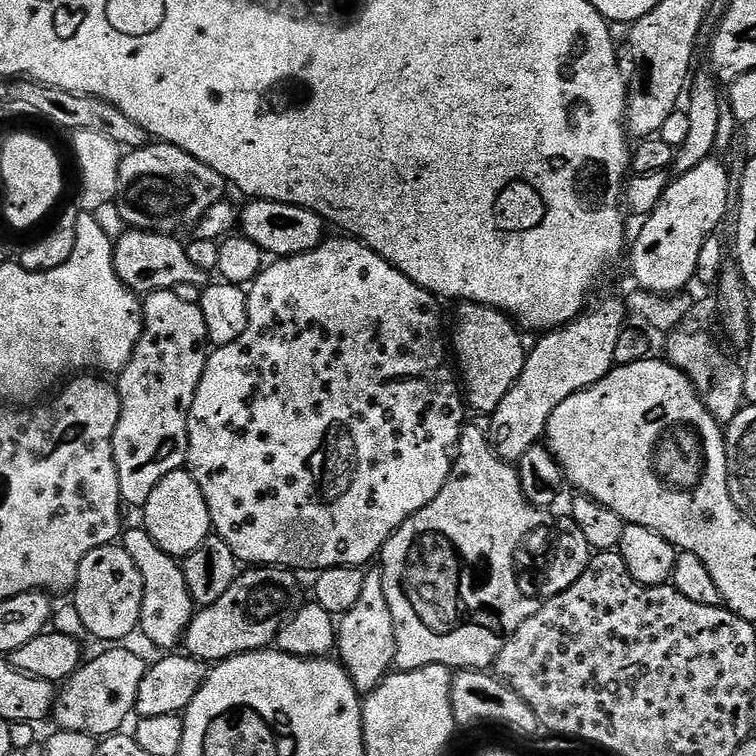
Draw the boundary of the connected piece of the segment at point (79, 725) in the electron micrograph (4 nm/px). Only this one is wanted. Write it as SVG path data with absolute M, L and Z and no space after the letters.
M112 646L109 652L93 660L85 659L74 675L63 681L51 714L59 731L103 738L117 735L123 729L120 727L127 722L128 715L131 717L136 711L138 686L142 686L142 678L150 667L149 661L124 647L128 646Z

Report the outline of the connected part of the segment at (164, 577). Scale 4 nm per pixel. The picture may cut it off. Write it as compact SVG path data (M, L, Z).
M136 526L123 533L122 547L130 558L134 558L134 566L142 574L144 583L144 597L142 598L142 614L140 615L139 631L156 648L160 650L172 650L175 644L183 641L193 616L198 611L198 606L192 600L190 590L186 586L184 569L177 557L166 554L150 538L150 534L143 526Z

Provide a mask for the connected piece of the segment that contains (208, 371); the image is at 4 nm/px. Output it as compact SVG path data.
M326 238L318 247L306 254L273 259L265 267L264 271L252 281L247 289L248 321L246 322L246 330L242 330L242 338L230 342L230 346L222 346L215 349L209 355L202 378L198 382L198 390L194 394L192 409L188 411L187 471L191 472L194 482L198 482L198 486L206 498L206 506L210 510L210 518L212 519L215 535L221 536L226 542L226 546L230 546L230 550L234 550L237 561L244 563L245 560L245 565L248 566L279 566L289 570L297 570L296 568L323 570L325 568L364 566L367 560L375 561L379 557L380 549L400 529L402 522L406 522L415 512L422 510L430 502L434 502L434 498L438 498L438 490L442 490L442 486L452 469L452 461L454 459L453 449L455 449L457 442L460 441L460 432L466 426L466 420L464 420L466 401L453 369L452 372L448 369L450 356L446 351L445 337L444 340L440 337L440 312L436 309L436 304L438 304L437 297L433 296L431 292L428 292L422 286L410 282L410 278L406 278L406 274L399 272L393 264L386 262L377 252L370 250L365 244L361 244L359 240L355 238L343 239L332 240L332 238Z

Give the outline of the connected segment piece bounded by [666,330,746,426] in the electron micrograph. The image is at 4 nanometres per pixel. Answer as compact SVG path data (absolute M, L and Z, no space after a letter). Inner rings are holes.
M676 330L667 337L668 353L666 359L673 364L682 374L690 378L695 386L696 393L702 398L706 410L710 410L712 417L717 422L726 426L731 422L741 408L745 407L744 398L744 369L741 361L731 360L720 349L720 344L708 332L684 332Z

